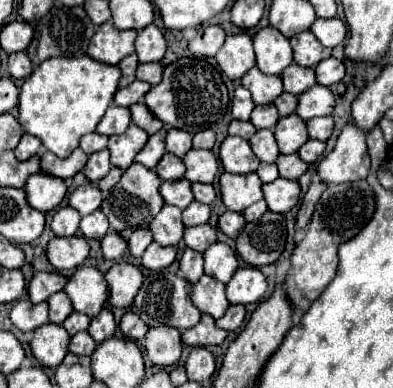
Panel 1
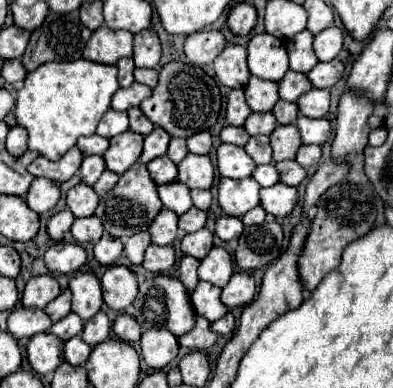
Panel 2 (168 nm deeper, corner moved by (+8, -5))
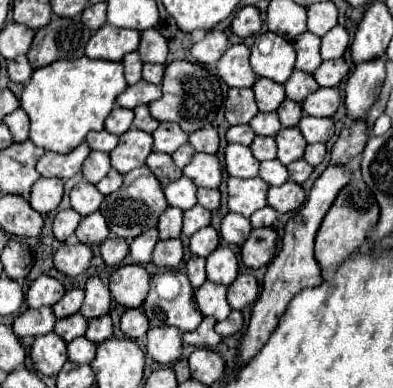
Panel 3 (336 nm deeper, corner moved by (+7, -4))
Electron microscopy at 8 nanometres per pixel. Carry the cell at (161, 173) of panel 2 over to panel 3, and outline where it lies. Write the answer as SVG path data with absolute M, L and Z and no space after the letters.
M157 152L149 154L147 166L157 176L157 180L161 182L161 186L167 186L169 182L181 178L181 170L175 166L175 162L171 160L169 154L157 154Z

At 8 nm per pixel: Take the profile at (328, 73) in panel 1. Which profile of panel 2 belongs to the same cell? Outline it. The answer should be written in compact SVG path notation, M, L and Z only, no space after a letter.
M332 59L326 63L318 63L310 73L308 79L312 81L312 85L316 89L328 89L332 85L336 85L344 75L344 65L340 59Z

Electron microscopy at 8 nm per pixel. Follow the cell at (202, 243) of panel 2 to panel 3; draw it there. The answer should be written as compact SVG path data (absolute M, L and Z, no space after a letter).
M211 226L197 230L191 238L189 238L189 250L195 256L209 256L215 248L219 246L219 232Z

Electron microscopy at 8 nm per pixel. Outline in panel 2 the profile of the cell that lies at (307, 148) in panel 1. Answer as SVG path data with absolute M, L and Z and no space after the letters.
M302 145L302 147L298 149L296 161L298 161L304 169L308 169L308 167L312 167L312 165L316 165L316 163L320 161L320 155L322 155L322 149L320 149L318 145Z

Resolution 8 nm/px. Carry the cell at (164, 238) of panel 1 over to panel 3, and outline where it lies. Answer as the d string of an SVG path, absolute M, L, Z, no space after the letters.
M169 206L161 216L159 216L159 238L161 240L171 240L171 238L179 238L181 236L181 222L183 222L183 210L177 210L173 206Z

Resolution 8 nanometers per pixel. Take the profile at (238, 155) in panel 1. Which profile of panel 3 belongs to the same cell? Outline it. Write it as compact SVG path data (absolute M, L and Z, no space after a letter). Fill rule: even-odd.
M229 144L225 148L225 168L227 168L229 176L253 178L253 176L257 176L259 160L251 154L251 150L247 146L243 146L243 144ZM245 172L253 172L253 176L249 176Z

